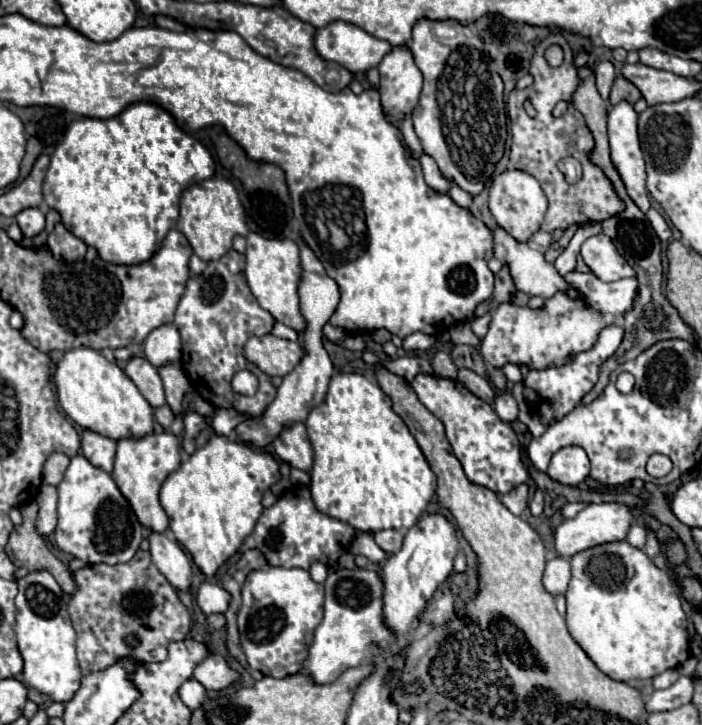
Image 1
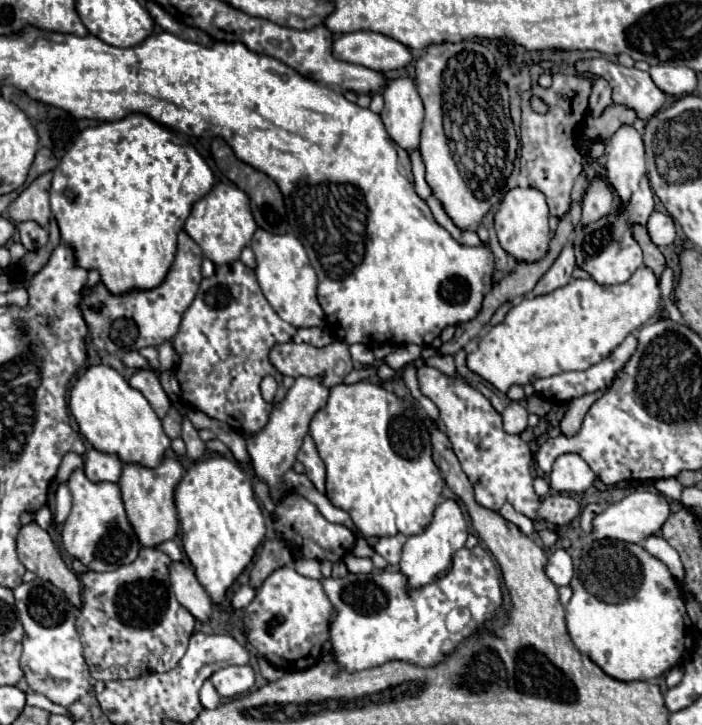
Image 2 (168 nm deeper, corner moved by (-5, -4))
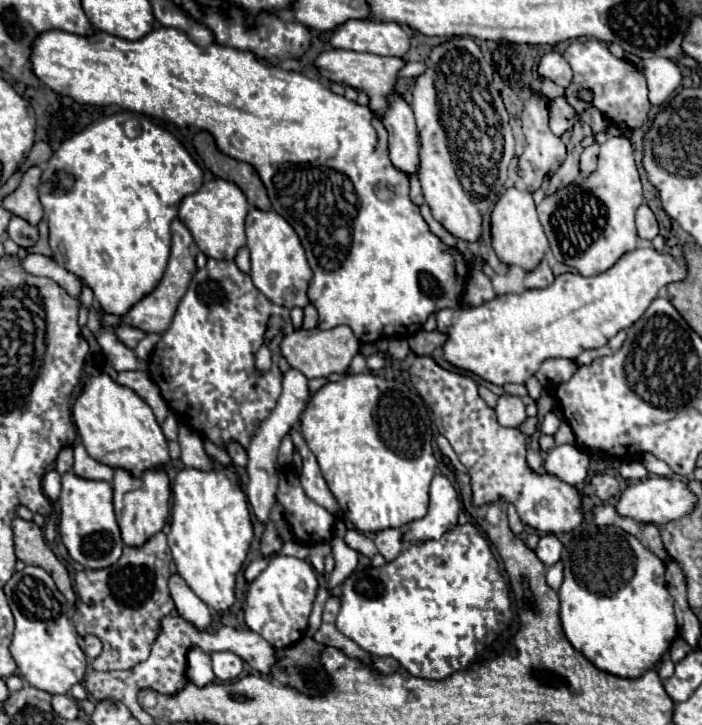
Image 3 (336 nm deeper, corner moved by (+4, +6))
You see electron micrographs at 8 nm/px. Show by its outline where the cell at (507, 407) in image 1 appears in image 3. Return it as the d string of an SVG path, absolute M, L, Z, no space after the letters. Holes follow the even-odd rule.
M502 395L498 399L498 405L496 405L496 417L498 417L498 423L502 427L518 427L524 419L526 419L526 413L524 413L524 403L520 397L514 397L514 395Z

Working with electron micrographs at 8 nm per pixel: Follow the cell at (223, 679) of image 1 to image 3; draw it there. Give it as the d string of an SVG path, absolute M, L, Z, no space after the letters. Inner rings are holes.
M222 651L222 653L212 655L212 669L214 669L216 679L220 679L220 681L236 679L242 673L242 665L244 665L244 661L234 653Z

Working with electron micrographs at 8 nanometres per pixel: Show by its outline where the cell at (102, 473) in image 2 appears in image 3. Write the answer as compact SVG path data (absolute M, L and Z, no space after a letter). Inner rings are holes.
M76 445L74 447L74 473L78 477L84 477L84 479L102 479L102 481L112 481L112 475L114 475L114 469L92 459L88 455L88 451L84 449L84 445Z

